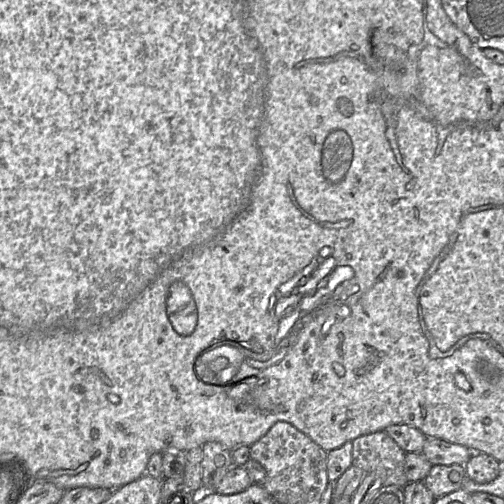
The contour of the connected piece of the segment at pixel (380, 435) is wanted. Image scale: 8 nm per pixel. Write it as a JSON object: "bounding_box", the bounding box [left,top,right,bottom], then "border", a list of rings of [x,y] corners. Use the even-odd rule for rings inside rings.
{"bounding_box":[352,431,409,489],"border":[[[385,431],[362,435],[354,439],[352,445],[352,465],[366,473],[375,471],[381,477],[383,486],[397,486],[403,489],[409,483],[405,474],[406,452]]]}

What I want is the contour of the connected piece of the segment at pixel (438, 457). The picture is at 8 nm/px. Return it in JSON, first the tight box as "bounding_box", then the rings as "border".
{"bounding_box":[422,437,473,465],"border":[[[426,437],[422,454],[432,465],[465,465],[473,452],[460,444],[435,437]]]}

